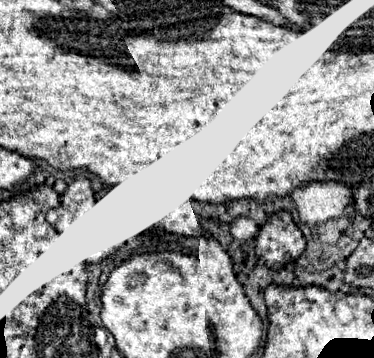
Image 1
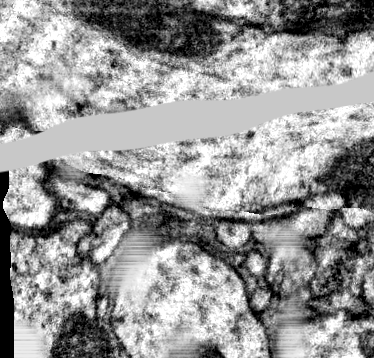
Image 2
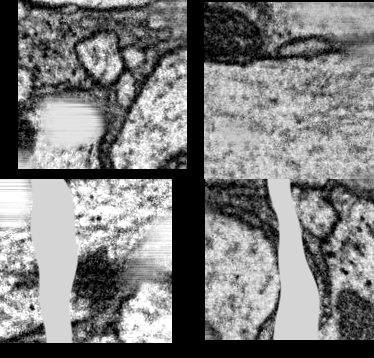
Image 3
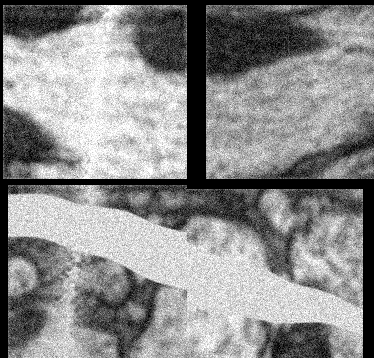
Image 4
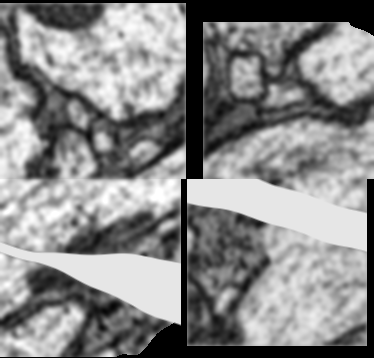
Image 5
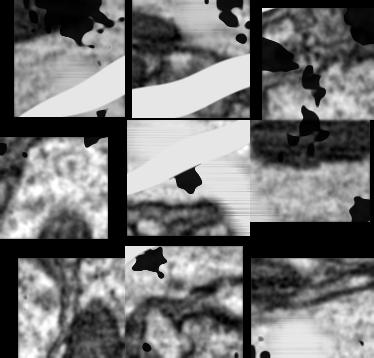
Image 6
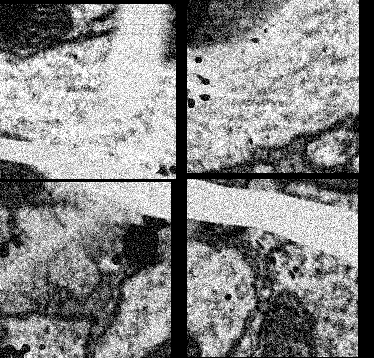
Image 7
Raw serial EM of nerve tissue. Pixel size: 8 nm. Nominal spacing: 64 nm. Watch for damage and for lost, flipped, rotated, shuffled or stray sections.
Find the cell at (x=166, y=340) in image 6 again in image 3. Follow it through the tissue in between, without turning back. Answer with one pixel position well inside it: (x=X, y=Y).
(x=308, y=205)

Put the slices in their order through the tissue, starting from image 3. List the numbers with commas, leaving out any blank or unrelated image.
3, 5, 2, 4, 7, 1, 6

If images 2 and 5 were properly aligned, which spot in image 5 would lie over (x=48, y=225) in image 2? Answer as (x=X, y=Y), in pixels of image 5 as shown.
(x=302, y=54)

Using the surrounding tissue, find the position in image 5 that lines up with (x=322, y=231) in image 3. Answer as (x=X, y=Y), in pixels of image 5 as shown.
(x=235, y=55)

